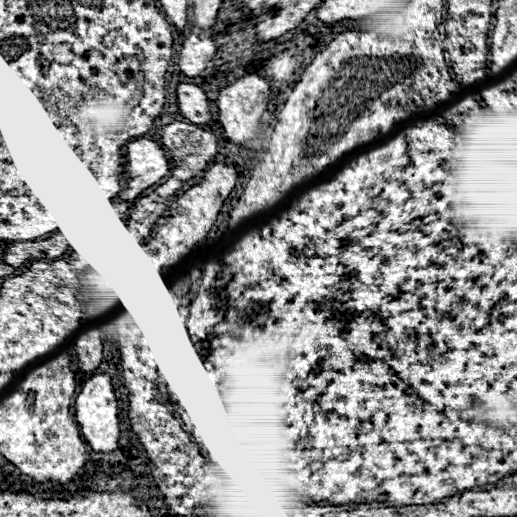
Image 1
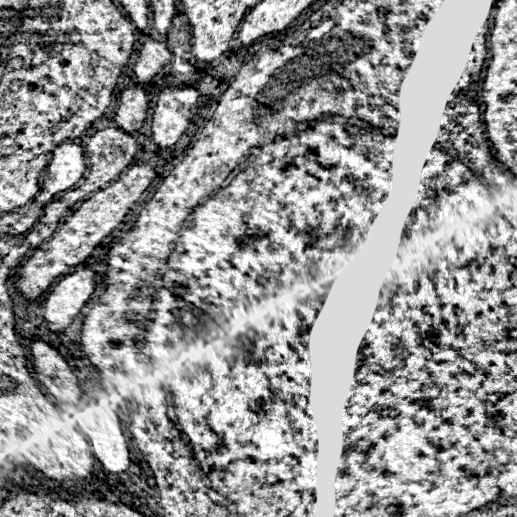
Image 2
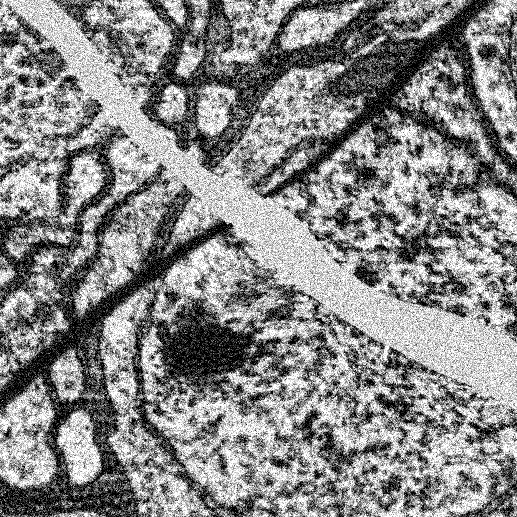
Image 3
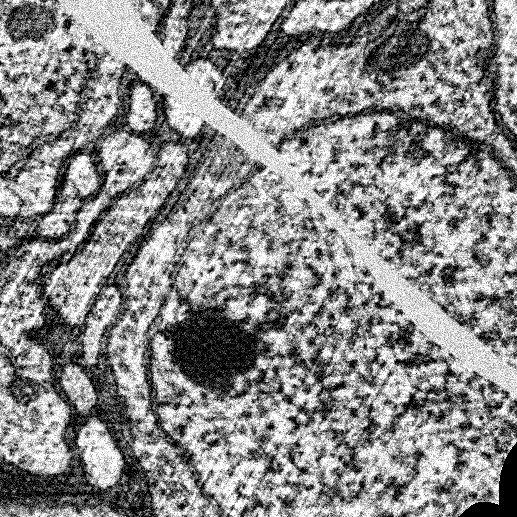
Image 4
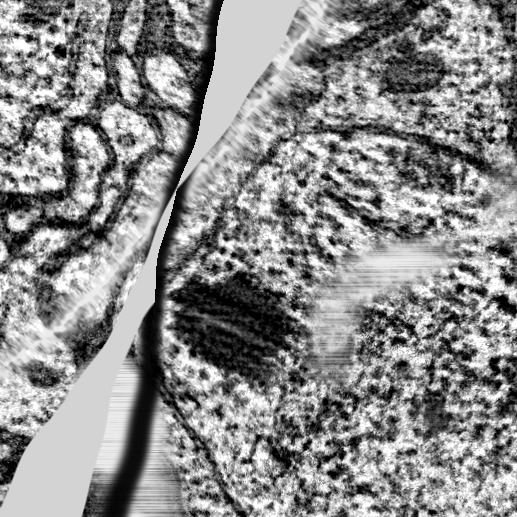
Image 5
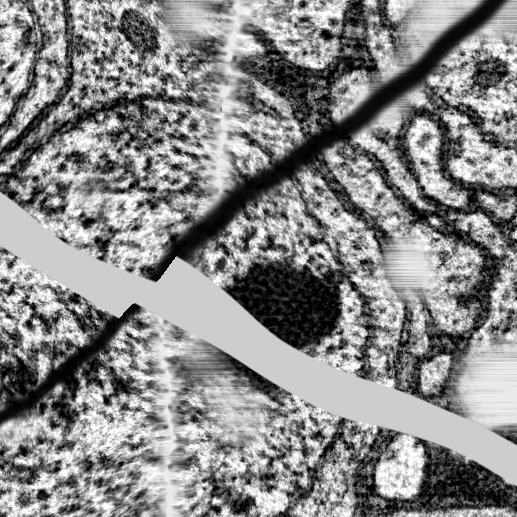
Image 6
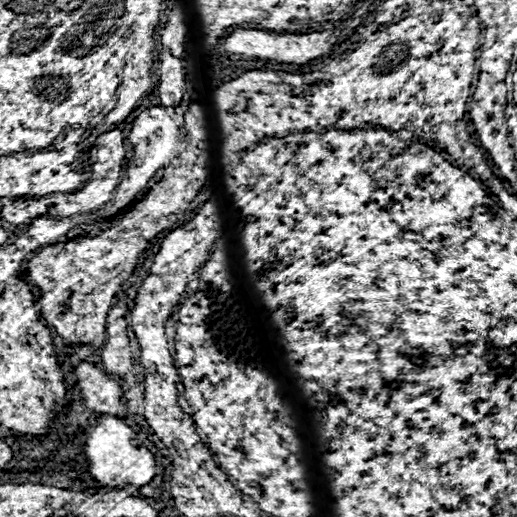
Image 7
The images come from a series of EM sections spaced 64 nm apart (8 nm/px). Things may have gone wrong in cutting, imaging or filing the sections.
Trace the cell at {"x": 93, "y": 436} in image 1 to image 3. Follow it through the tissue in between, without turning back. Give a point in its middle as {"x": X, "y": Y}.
{"x": 76, "y": 438}

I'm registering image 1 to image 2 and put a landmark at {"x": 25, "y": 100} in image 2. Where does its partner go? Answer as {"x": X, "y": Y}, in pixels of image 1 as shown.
{"x": 77, "y": 95}

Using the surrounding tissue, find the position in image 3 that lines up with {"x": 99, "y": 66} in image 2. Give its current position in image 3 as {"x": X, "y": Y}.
{"x": 137, "y": 65}

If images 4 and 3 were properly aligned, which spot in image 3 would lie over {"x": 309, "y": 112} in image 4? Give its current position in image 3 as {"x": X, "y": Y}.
{"x": 310, "y": 125}

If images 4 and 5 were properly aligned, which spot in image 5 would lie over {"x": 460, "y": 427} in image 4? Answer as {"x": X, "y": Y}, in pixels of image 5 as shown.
{"x": 470, "y": 440}

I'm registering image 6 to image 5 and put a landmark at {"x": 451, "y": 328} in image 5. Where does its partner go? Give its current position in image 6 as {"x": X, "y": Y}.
{"x": 80, "y": 330}

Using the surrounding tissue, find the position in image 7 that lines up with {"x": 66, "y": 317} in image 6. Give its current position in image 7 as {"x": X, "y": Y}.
{"x": 437, "y": 304}

